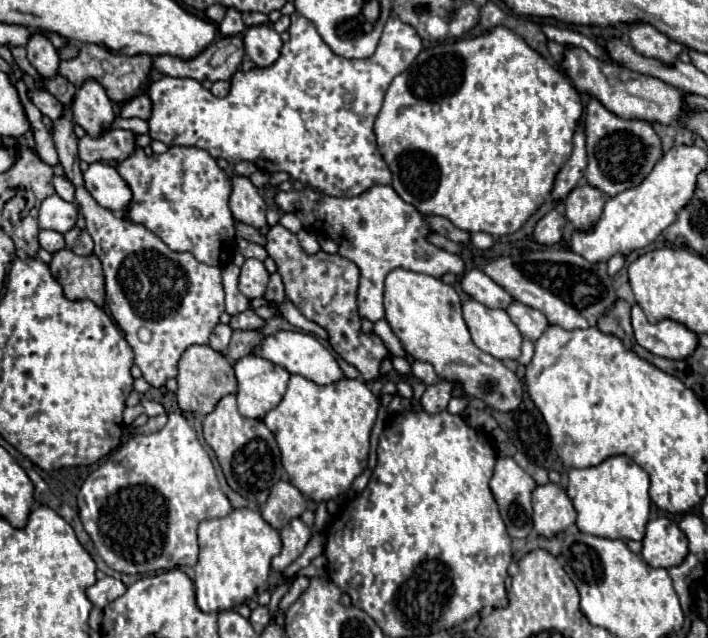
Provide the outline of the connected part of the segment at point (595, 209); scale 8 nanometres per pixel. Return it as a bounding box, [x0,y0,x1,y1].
[564,184,606,226]

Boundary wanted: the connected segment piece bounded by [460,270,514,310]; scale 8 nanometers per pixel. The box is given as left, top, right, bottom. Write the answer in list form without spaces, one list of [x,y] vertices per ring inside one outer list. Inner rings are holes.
[[[470,270],[460,280],[462,290],[470,294],[474,300],[482,302],[488,308],[502,308],[506,310],[512,304],[512,296],[498,286],[490,276],[486,276],[482,270]]]

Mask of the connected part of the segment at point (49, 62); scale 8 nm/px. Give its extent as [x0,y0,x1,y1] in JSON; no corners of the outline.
[26,34,58,80]

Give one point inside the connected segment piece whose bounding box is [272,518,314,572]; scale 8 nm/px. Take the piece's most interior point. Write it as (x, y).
(295, 536)

